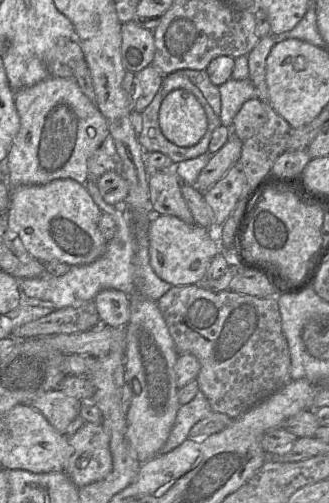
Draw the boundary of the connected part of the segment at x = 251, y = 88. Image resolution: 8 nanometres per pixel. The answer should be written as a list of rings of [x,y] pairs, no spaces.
[[[229,78],[219,86],[221,98],[220,120],[223,126],[231,128],[233,119],[242,105],[257,98],[257,90],[249,78],[235,80]]]

